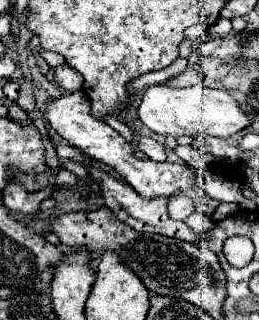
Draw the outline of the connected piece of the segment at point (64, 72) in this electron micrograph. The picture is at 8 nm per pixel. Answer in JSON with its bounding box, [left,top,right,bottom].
[53,64,83,92]

